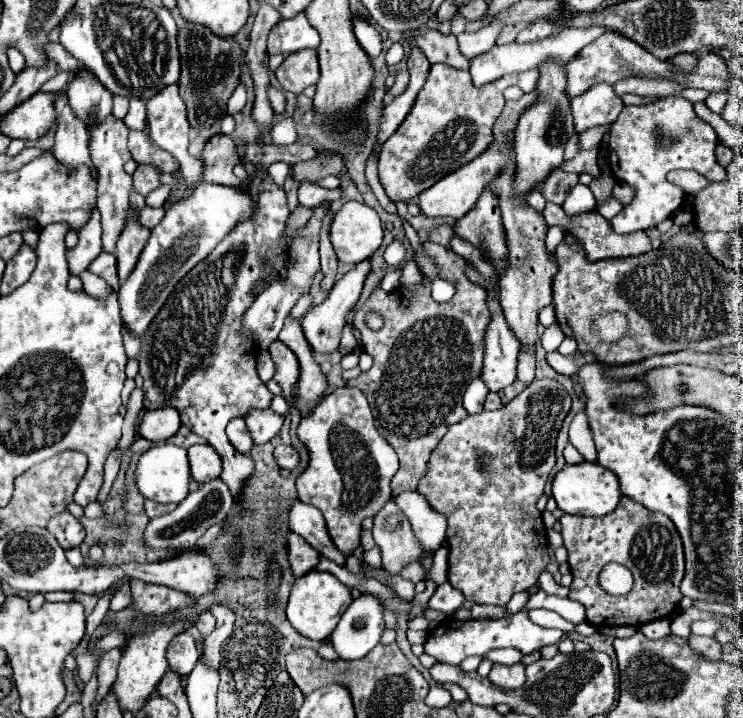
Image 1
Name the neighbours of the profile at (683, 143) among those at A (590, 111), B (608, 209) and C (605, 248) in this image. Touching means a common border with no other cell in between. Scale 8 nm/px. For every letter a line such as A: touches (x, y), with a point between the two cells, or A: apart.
A: touches (618, 115)
B: touches (616, 215)
C: touches (623, 233)

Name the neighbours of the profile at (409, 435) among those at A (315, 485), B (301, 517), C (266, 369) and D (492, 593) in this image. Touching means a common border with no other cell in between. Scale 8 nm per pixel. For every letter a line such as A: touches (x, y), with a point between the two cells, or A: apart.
A: touches (380, 434)
B: apart
C: apart
D: touches (435, 448)

